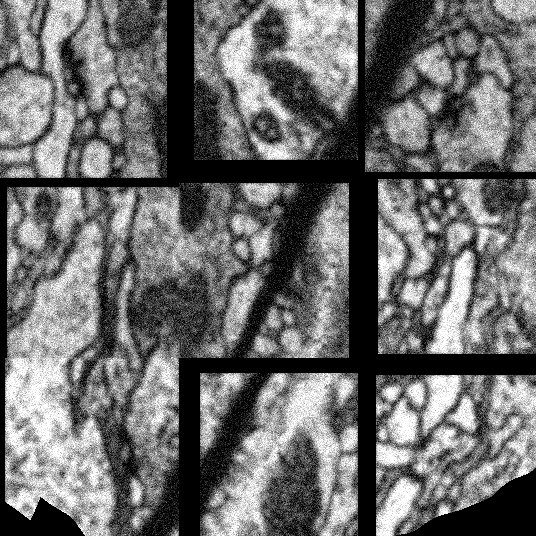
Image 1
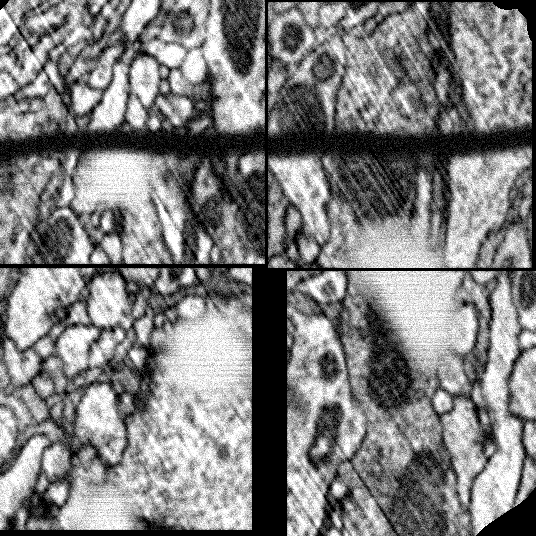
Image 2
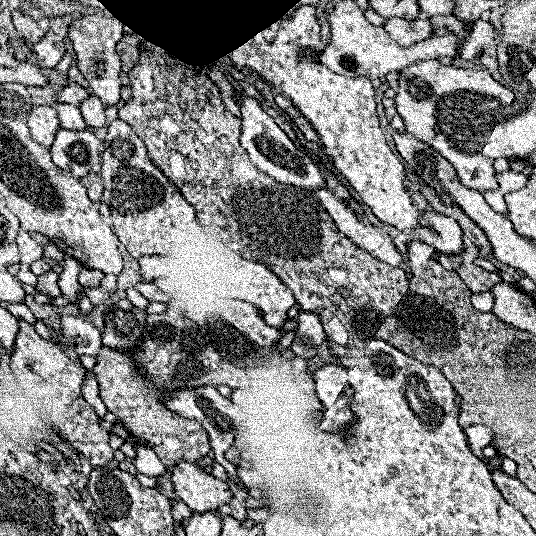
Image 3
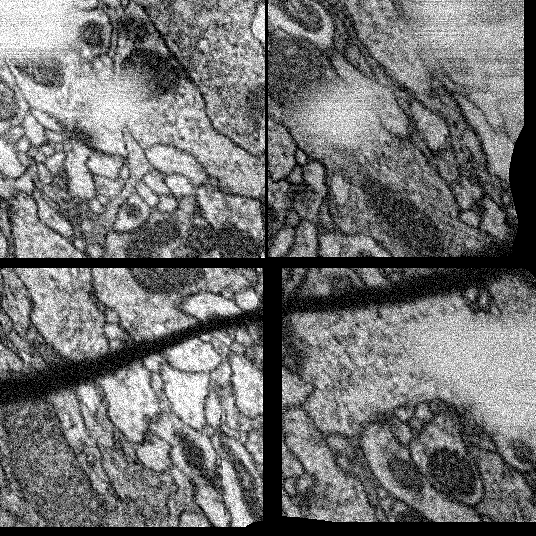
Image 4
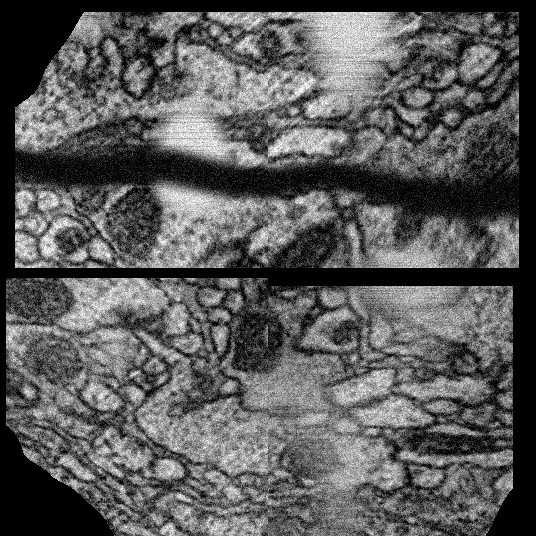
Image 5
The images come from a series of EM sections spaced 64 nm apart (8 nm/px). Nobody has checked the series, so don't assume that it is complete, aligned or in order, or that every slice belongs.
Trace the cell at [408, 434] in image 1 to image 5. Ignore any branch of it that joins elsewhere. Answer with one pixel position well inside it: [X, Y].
[98, 396]

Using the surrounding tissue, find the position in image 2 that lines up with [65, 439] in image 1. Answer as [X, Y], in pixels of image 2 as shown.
[477, 107]

